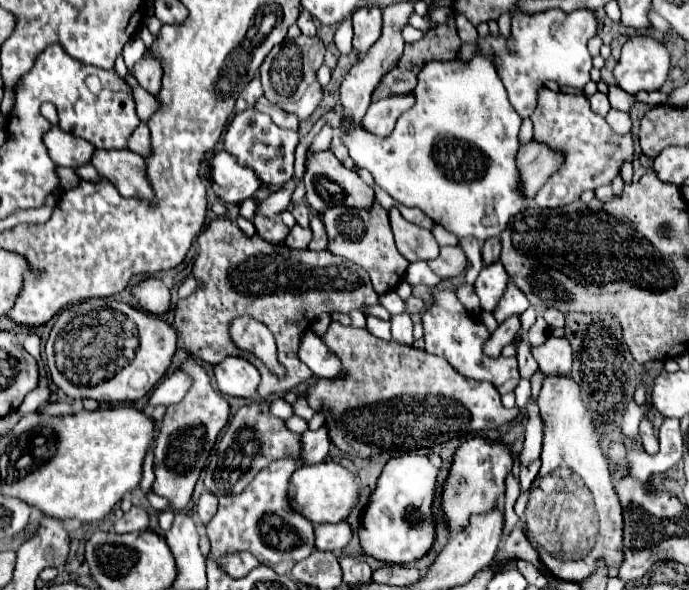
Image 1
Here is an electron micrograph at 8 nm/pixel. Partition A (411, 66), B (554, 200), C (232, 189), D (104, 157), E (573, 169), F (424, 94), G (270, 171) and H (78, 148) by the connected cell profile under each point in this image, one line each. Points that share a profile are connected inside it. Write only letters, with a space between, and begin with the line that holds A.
A
B E
C
D
F
G
H

